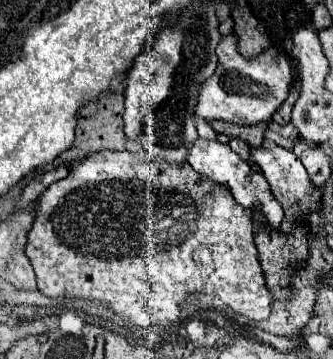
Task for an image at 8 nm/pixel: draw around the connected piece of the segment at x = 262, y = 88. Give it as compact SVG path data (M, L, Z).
M235 33L221 37L217 45L217 57L219 65L215 69L215 75L211 75L199 85L199 99L195 113L205 121L221 119L235 125L257 125L271 121L271 115L287 99L293 83L291 65L287 57L277 47L269 47L257 57L247 59L237 51Z

